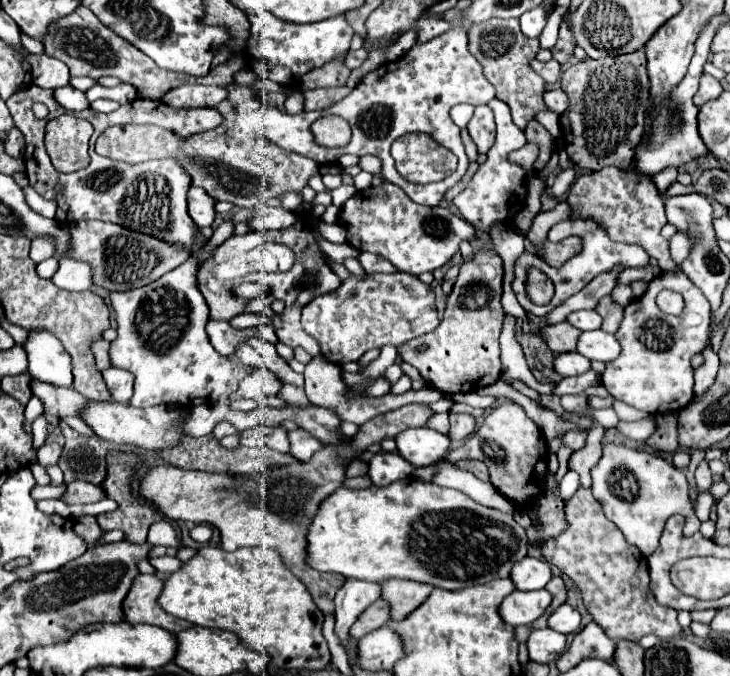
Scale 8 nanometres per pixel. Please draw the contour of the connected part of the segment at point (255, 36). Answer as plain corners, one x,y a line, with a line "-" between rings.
262,9
258,13
252,11
248,19
252,25
248,39
248,53
254,59
252,69
258,77
276,81
284,87
296,85
304,73
322,67
340,53
346,53
350,49
350,39
354,35
354,29
346,23
342,15
338,15
338,19
324,19
320,23
294,25
274,17
268,9

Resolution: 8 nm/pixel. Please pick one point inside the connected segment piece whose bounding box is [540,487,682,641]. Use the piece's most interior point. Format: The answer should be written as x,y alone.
613,576

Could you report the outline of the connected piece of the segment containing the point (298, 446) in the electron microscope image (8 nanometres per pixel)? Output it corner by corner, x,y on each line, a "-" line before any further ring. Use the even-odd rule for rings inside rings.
296,429
296,431
288,431
290,437
290,455
296,457
298,461
308,461
318,449
322,449
322,443
318,439
314,439
312,433
304,431
304,429

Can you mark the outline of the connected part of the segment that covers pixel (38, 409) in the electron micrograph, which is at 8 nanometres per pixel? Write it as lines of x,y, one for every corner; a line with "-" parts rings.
34,395
34,397
30,397
30,401
26,403
26,423
24,423
24,429
30,433
30,423
42,413
42,409
44,409
44,403

